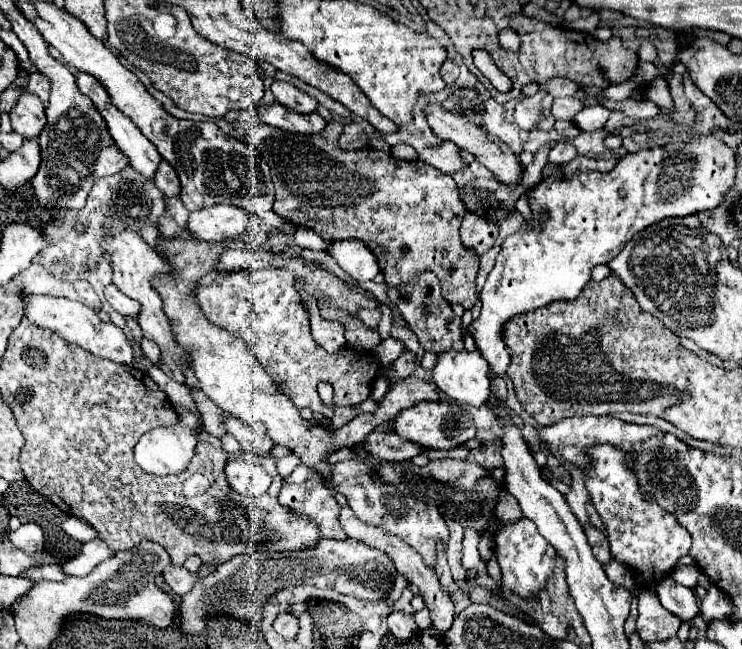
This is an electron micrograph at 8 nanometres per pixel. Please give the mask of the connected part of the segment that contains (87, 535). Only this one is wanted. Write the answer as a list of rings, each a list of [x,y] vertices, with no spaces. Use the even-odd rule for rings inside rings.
[[[66,517],[64,519],[64,531],[68,535],[72,535],[72,539],[82,541],[82,543],[88,543],[88,541],[92,541],[96,537],[94,527],[90,527],[86,521],[82,521],[78,517]]]

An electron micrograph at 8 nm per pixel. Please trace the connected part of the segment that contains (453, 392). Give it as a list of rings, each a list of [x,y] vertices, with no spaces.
[[[478,351],[438,353],[432,369],[432,381],[456,403],[480,407],[488,401],[488,361]]]

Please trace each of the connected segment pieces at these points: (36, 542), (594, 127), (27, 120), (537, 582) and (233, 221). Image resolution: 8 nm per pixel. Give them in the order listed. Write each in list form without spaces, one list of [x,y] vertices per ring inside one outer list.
[[[23,523],[16,531],[10,532],[9,538],[16,547],[26,551],[28,555],[38,553],[44,547],[44,535],[38,523]]]
[[[588,105],[574,117],[574,125],[580,127],[582,131],[598,131],[604,129],[604,123],[608,121],[610,113],[612,111],[608,111],[602,105]]]
[[[30,91],[22,93],[10,111],[10,119],[12,119],[12,129],[16,133],[20,133],[24,139],[38,137],[38,133],[46,125],[44,105],[42,105],[40,97]]]
[[[520,519],[516,523],[502,525],[502,531],[494,537],[496,545],[496,559],[502,569],[502,583],[520,593],[522,597],[530,597],[534,591],[546,585],[546,579],[552,575],[556,551],[552,545],[538,533],[536,525],[530,519]]]
[[[214,205],[190,213],[186,229],[192,233],[192,237],[212,243],[242,235],[248,229],[248,219],[250,215],[246,215],[240,207]]]

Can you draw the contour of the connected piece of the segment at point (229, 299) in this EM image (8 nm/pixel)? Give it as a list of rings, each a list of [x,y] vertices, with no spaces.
[[[286,267],[220,273],[212,285],[198,287],[196,297],[208,321],[238,335],[262,363],[276,387],[288,395],[298,409],[308,407],[322,417],[332,415],[334,407],[326,409],[316,391],[318,383],[330,383],[334,387],[336,405],[362,403],[370,397],[372,383],[382,371],[378,355],[372,351],[354,351],[350,347],[342,347],[338,353],[324,351],[310,333],[310,317],[304,311],[302,299],[294,289],[292,273]]]

